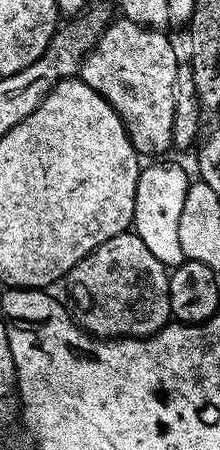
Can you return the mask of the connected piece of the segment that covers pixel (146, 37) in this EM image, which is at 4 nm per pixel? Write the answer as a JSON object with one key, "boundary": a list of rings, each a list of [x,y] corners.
{"boundary":[[[121,16],[115,17],[111,21],[110,25],[107,26],[105,32],[100,35],[96,40],[96,44],[90,49],[90,53],[87,54],[85,60],[82,62],[82,69],[80,71],[80,77],[83,82],[86,83],[90,90],[100,92],[108,100],[108,104],[112,104],[112,108],[120,116],[120,120],[124,124],[124,128],[128,132],[128,136],[132,140],[135,150],[138,151],[139,155],[146,156],[146,154],[156,154],[152,156],[162,156],[166,149],[171,149],[174,146],[172,140],[172,116],[174,115],[174,85],[176,84],[176,76],[178,75],[178,68],[180,65],[180,59],[178,54],[174,51],[174,46],[170,43],[170,38],[158,28],[151,28],[148,26],[142,26],[138,22],[133,22],[127,18]]]}

